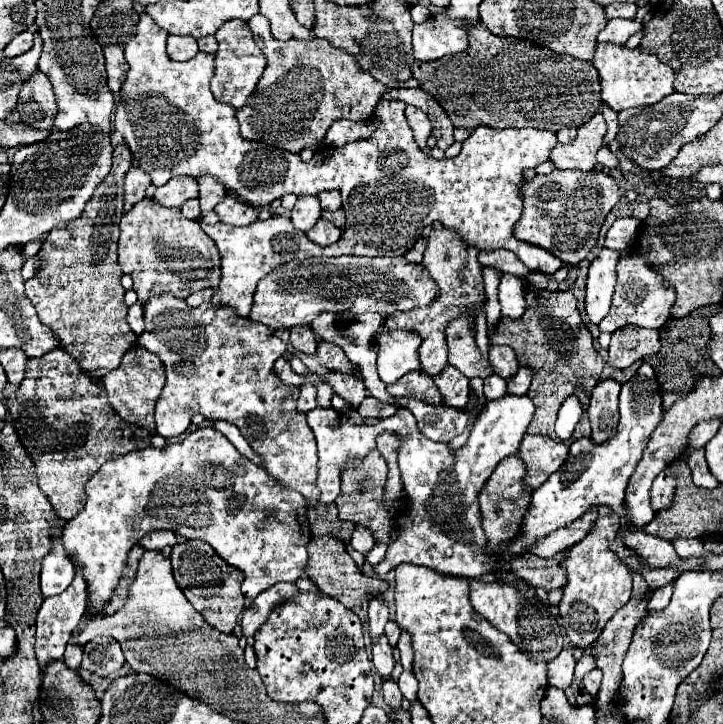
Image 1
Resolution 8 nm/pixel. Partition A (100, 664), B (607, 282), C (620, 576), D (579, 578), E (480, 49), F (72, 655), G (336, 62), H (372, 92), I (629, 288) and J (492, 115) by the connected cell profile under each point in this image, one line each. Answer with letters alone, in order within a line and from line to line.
A
B
C D
E J
F
G H
I

